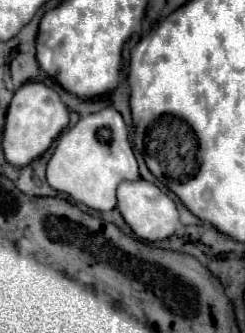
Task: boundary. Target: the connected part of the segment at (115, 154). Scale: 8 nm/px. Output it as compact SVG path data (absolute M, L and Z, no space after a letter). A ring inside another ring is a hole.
M105 107L97 113L85 115L71 129L65 129L47 165L47 181L53 189L67 193L71 199L95 209L111 211L117 205L115 189L121 181L137 181L137 159L133 155L127 127L121 113L113 107Z

